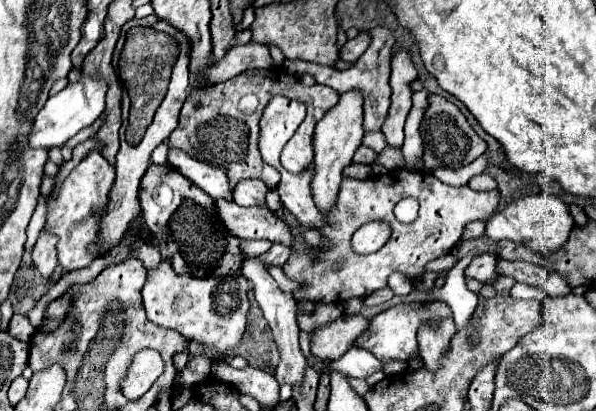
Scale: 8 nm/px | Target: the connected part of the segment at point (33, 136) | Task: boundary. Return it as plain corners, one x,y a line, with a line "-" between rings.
81,75
79,81
67,83
57,95
49,97
45,107
37,113
33,129
29,133
29,147
61,147
83,127
89,127
105,111
107,83
99,75

